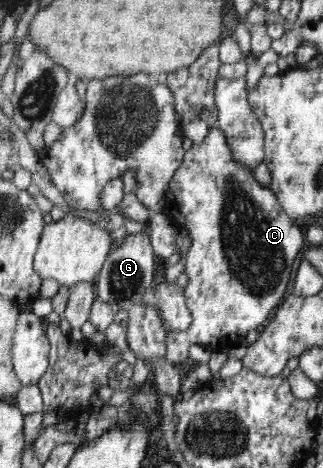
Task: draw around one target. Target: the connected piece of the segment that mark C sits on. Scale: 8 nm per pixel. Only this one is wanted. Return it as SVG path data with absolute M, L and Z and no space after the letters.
M215 127L210 129L201 142L194 142L184 153L181 165L169 181L163 213L179 228L186 228L191 238L181 277L187 281L182 290L185 304L193 318L188 331L167 330L167 360L173 365L181 366L189 358L188 349L191 344L217 351L227 349L234 340L249 331L260 331L285 297L287 285L291 281L291 265L303 249L303 233L298 222L285 213L275 192L270 187L263 187L253 177L252 171L233 159L223 132Z

